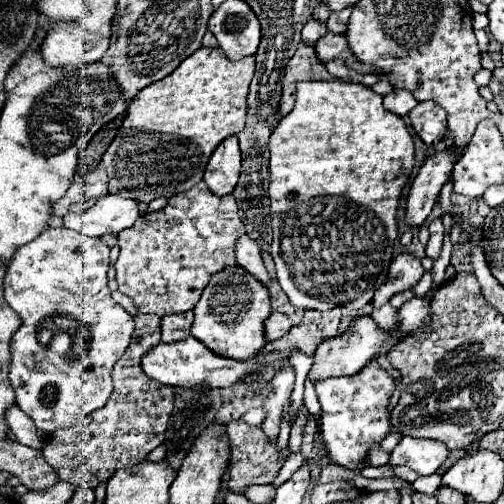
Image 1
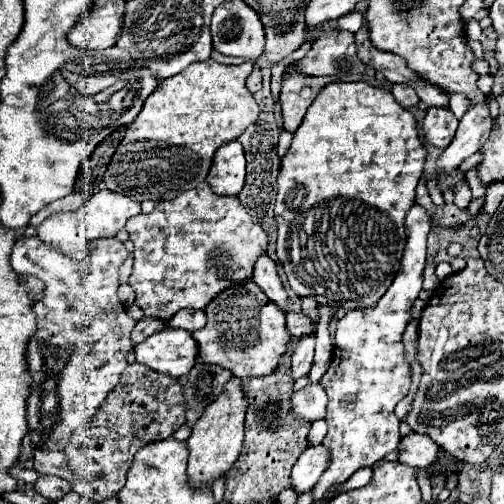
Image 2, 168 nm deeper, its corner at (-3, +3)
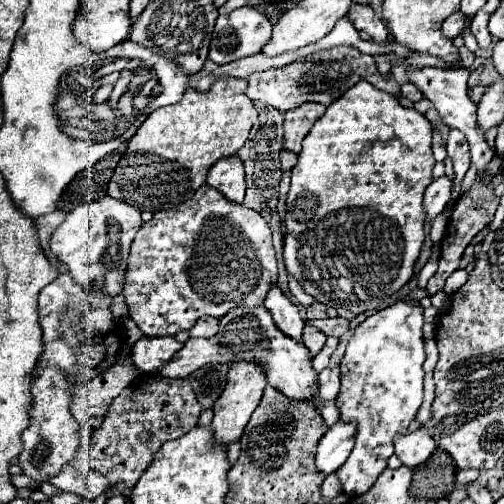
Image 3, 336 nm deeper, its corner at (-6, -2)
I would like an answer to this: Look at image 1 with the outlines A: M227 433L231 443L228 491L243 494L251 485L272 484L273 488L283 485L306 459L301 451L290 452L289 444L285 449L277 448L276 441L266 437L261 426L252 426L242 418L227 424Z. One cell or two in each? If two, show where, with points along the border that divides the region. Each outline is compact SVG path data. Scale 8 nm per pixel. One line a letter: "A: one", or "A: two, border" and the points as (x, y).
A: two, border (290, 452), (280, 468), (272, 483)

